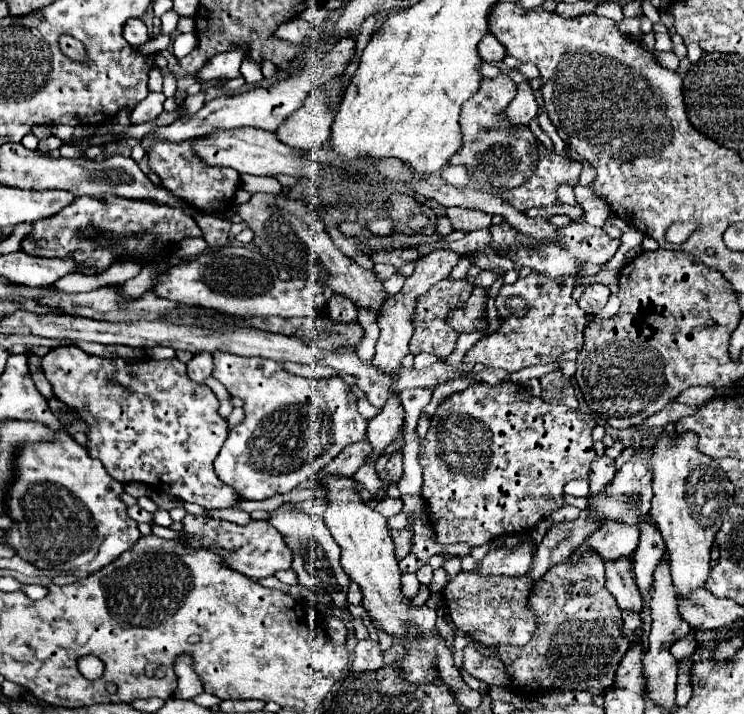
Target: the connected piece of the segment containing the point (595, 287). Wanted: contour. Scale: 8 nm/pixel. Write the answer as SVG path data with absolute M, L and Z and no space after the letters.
M592 283L586 287L584 295L578 299L578 305L586 311L586 313L596 313L600 311L600 307L604 303L608 303L608 297L610 297L610 291L606 285L600 285L600 283Z

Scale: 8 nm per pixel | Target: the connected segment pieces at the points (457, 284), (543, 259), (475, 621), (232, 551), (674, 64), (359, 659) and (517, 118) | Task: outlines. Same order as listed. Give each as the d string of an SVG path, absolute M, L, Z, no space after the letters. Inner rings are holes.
M438 281L416 305L416 313L414 313L414 335L410 339L410 353L418 355L422 351L434 353L438 357L446 357L454 351L458 333L446 325L446 315L450 309L454 307L462 307L466 303L466 299L472 293L472 285L468 285L466 281Z
M574 221L568 227L558 229L558 239L556 241L530 239L528 235L522 235L520 231L514 231L508 223L492 225L490 233L492 233L490 247L494 249L496 255L508 257L510 261L514 261L516 267L530 267L532 271L538 271L540 275L546 275L550 279L562 279L562 277L578 279L580 277L578 271L582 271L582 267L606 263L616 253L618 245L620 245L620 241L610 239L604 229L592 227L588 223L574 223ZM502 245L506 245L508 249L502 249Z
M478 569L460 571L454 575L442 591L446 601L448 619L454 627L462 629L480 647L498 645L526 645L538 629L538 615L530 611L530 577L508 575L482 575Z
M186 515L184 531L190 535L190 547L204 547L216 551L228 567L244 573L250 579L270 577L280 569L290 569L292 551L286 547L282 535L278 535L278 531L266 521L250 521L248 525L236 525L224 519Z
M656 53L656 59L666 69L672 69L672 71L678 69L678 57L674 53Z
M362 639L356 643L354 649L354 671L372 671L380 669L384 665L384 653L380 651L380 645L372 639Z
M522 81L518 85L518 95L506 109L506 115L516 125L528 125L528 121L536 117L536 111L538 111L538 103L532 95L532 87L528 81Z

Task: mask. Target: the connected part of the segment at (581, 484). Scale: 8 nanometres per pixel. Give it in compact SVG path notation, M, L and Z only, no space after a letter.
M582 479L570 481L564 491L566 491L566 495L572 495L572 497L586 497L588 495L588 481L582 481Z

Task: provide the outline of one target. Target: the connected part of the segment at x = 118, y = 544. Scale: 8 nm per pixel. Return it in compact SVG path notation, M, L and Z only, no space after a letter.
M60 433L54 443L24 443L16 455L16 477L18 479L14 481L14 487L6 499L8 517L12 517L16 523L10 529L10 539L6 537L2 543L10 543L16 553L32 565L40 569L62 571L76 569L86 577L114 561L120 553L138 541L140 531L136 527L136 521L128 517L128 509L120 499L124 485L116 479L110 479L102 463L98 463L98 459L92 459L90 453L80 447L70 435Z

